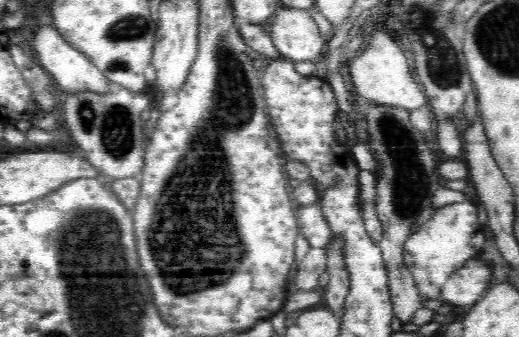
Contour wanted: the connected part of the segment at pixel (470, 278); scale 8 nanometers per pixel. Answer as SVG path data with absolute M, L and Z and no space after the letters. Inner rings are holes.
M470 259L450 274L444 288L440 290L440 300L451 308L472 306L491 283L492 267L485 260Z

